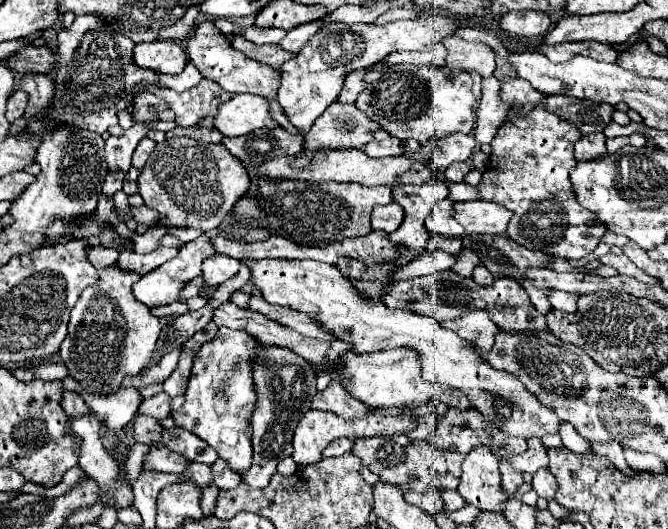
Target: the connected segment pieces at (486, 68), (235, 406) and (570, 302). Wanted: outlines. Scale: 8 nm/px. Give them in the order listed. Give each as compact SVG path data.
M457 35L453 37L445 37L443 39L443 45L445 49L449 51L447 55L447 67L449 69L455 69L455 71L477 71L481 77L491 77L493 71L495 71L495 53L489 45L481 43L481 41L475 41L475 43L469 43Z
M221 327L215 339L205 343L195 355L189 385L185 391L185 403L173 413L177 427L183 427L201 437L239 475L249 471L253 453L251 413L255 389L249 373L249 349L253 349L253 345L257 345L257 341L247 333Z
M553 291L549 299L551 299L551 305L553 305L555 309L561 309L561 311L575 311L575 301L577 301L577 295L573 295L573 293Z

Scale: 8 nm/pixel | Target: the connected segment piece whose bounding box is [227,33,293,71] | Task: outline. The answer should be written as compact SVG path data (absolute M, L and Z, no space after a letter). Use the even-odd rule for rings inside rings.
M229 33L227 37L229 37L229 43L233 49L241 51L245 57L251 57L255 61L271 65L277 71L281 71L281 61L289 61L289 57L293 57L293 53L287 53L277 45L255 45L255 43L245 41L237 33Z

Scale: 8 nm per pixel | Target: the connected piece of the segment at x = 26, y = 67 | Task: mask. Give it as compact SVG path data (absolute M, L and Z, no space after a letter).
M25 47L21 51L15 51L5 59L5 65L9 65L17 73L51 73L55 69L55 55L47 47Z

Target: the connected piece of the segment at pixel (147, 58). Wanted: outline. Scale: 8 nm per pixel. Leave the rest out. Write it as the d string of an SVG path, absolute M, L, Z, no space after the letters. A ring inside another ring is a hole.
M153 41L137 43L133 51L133 61L141 69L179 73L187 65L187 55L175 41Z

